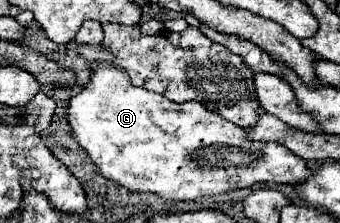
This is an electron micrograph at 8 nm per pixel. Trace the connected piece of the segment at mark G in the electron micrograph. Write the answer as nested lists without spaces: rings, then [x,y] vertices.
[[[96,61],[94,69],[90,71],[88,83],[80,89],[78,95],[70,97],[68,121],[74,139],[82,149],[86,149],[100,173],[106,179],[124,185],[132,193],[154,193],[172,201],[188,201],[226,193],[238,187],[250,187],[254,183],[294,185],[310,173],[306,163],[286,147],[278,143],[260,143],[246,139],[244,129],[222,119],[218,113],[208,111],[198,101],[174,103],[160,93],[136,87],[130,83],[128,73],[122,67],[116,67],[108,61]]]

